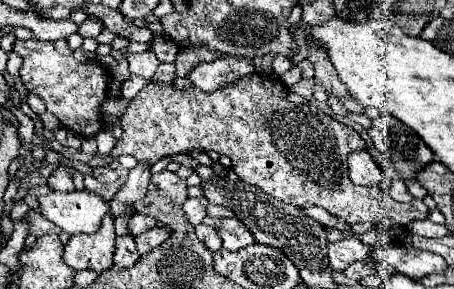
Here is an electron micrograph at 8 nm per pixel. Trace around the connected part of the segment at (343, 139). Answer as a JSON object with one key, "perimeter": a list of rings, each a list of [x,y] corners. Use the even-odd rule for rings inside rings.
{"perimeter":[[[255,72],[243,76],[235,84],[219,88],[219,92],[201,92],[199,88],[175,90],[171,86],[147,84],[121,114],[123,138],[111,150],[113,158],[121,154],[131,154],[137,162],[145,162],[153,166],[157,160],[189,152],[189,150],[213,150],[217,154],[225,154],[231,158],[233,172],[249,184],[261,186],[269,196],[295,204],[295,206],[321,206],[331,216],[343,220],[347,226],[357,222],[371,222],[375,228],[385,226],[401,226],[407,228],[413,220],[425,220],[427,206],[423,200],[411,200],[409,204],[395,202],[387,192],[379,186],[355,186],[349,180],[347,172],[347,156],[355,150],[365,150],[365,140],[349,126],[339,124],[323,110],[313,104],[295,106],[287,100],[287,86],[269,74]]]}

